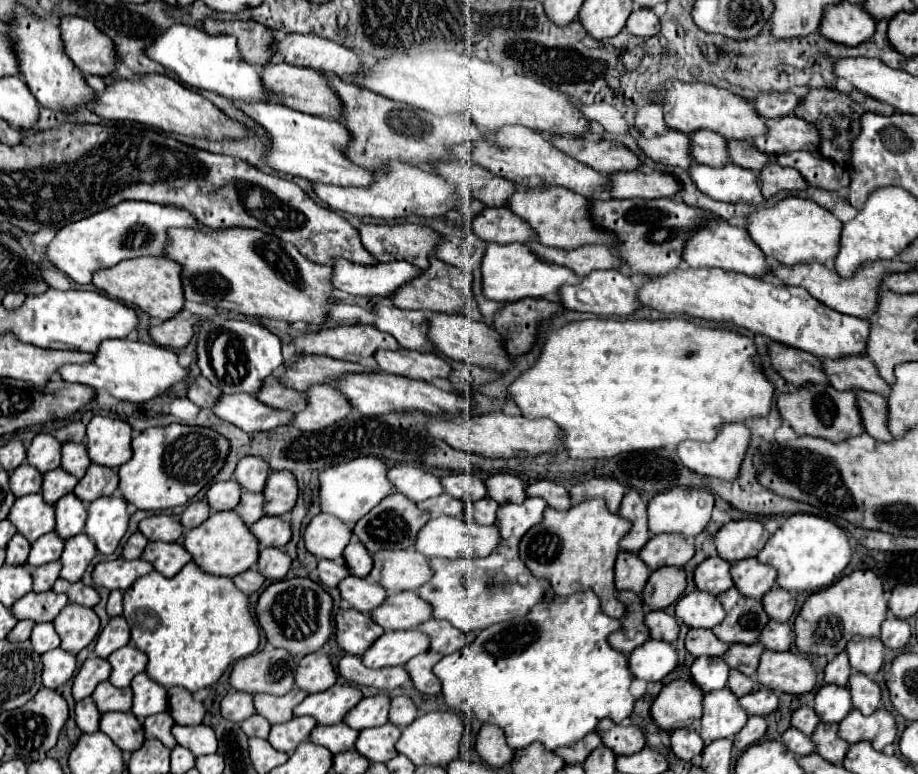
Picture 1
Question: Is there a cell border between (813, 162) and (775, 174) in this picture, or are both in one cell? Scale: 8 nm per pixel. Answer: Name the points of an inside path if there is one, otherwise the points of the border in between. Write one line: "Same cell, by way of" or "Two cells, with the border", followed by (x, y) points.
Two cells, with the border (775, 158), (779, 165), (782, 165), (783, 167), (792, 167), (793, 169), (799, 171), (800, 176), (803, 176), (803, 179), (807, 181), (808, 186)

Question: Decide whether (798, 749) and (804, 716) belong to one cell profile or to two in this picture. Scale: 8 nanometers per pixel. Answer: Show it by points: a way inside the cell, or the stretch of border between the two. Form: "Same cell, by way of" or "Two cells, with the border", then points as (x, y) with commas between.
Two cells, with the border (792, 726), (799, 729), (799, 731), (803, 731), (803, 733), (812, 736)

